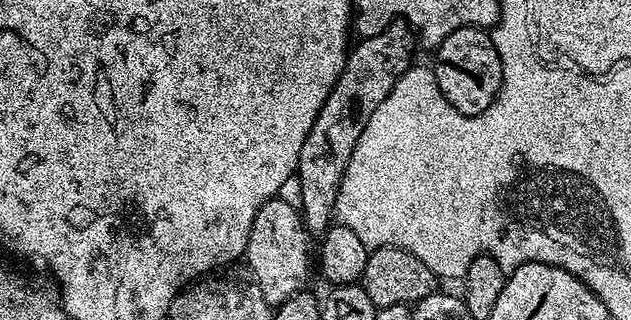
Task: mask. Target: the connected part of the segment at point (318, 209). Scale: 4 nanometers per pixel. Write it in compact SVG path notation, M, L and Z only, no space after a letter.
M398 20L375 36L361 38L358 46L356 43L345 55L343 72L339 72L335 88L331 88L327 100L323 100L323 108L319 108L319 116L315 116L315 124L311 124L307 140L303 140L297 161L295 186L297 182L301 189L301 221L310 235L324 234L334 221L335 200L341 187L341 177L351 160L351 152L355 152L355 144L359 144L359 136L363 136L363 128L367 128L371 112L387 100L393 85L414 61L413 42L415 46L414 35L404 22Z

